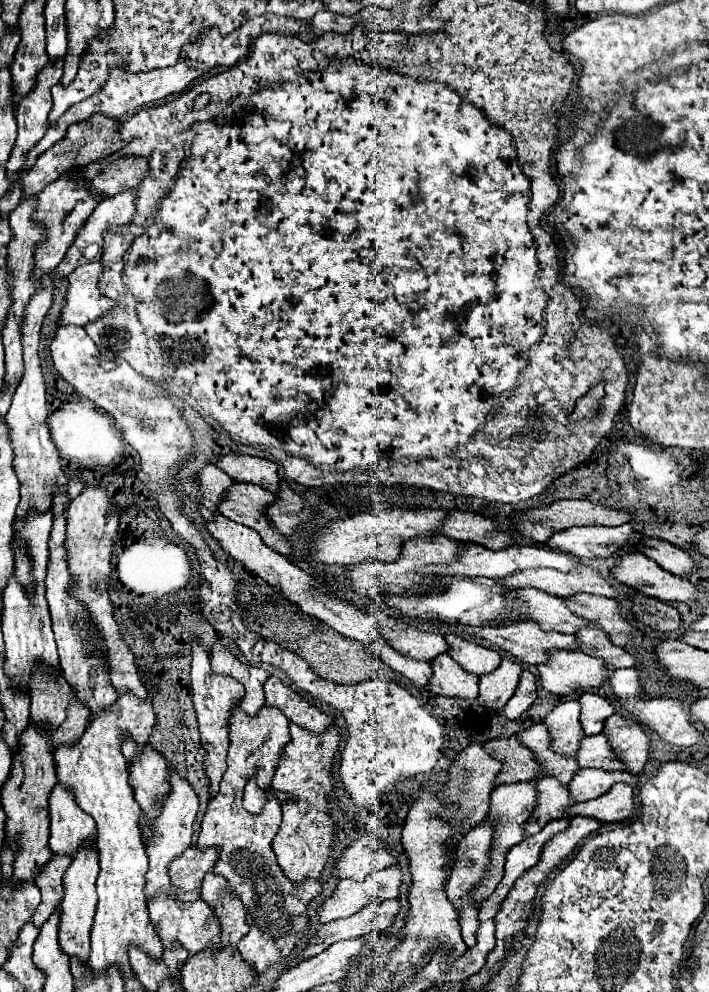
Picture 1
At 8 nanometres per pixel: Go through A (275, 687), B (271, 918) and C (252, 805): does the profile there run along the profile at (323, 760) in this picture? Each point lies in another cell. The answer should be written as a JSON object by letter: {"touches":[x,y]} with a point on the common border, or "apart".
{"A":{"touches":[307,728]},"B":{"touches":[278,861]},"C":{"touches":[284,792]}}

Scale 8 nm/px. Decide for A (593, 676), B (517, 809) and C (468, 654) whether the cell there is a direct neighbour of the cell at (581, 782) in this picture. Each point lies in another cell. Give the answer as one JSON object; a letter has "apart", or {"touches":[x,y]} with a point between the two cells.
{"A":"apart","B":"apart","C":"apart"}

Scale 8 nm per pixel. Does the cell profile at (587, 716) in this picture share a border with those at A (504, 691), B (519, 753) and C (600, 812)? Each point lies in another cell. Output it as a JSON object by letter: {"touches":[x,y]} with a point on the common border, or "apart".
{"A":"apart","B":"apart","C":"apart"}

